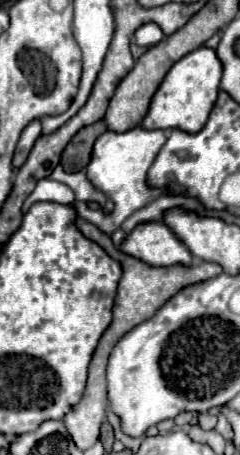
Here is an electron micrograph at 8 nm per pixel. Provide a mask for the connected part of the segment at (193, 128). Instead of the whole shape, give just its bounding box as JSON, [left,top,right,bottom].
[143,46,221,132]

